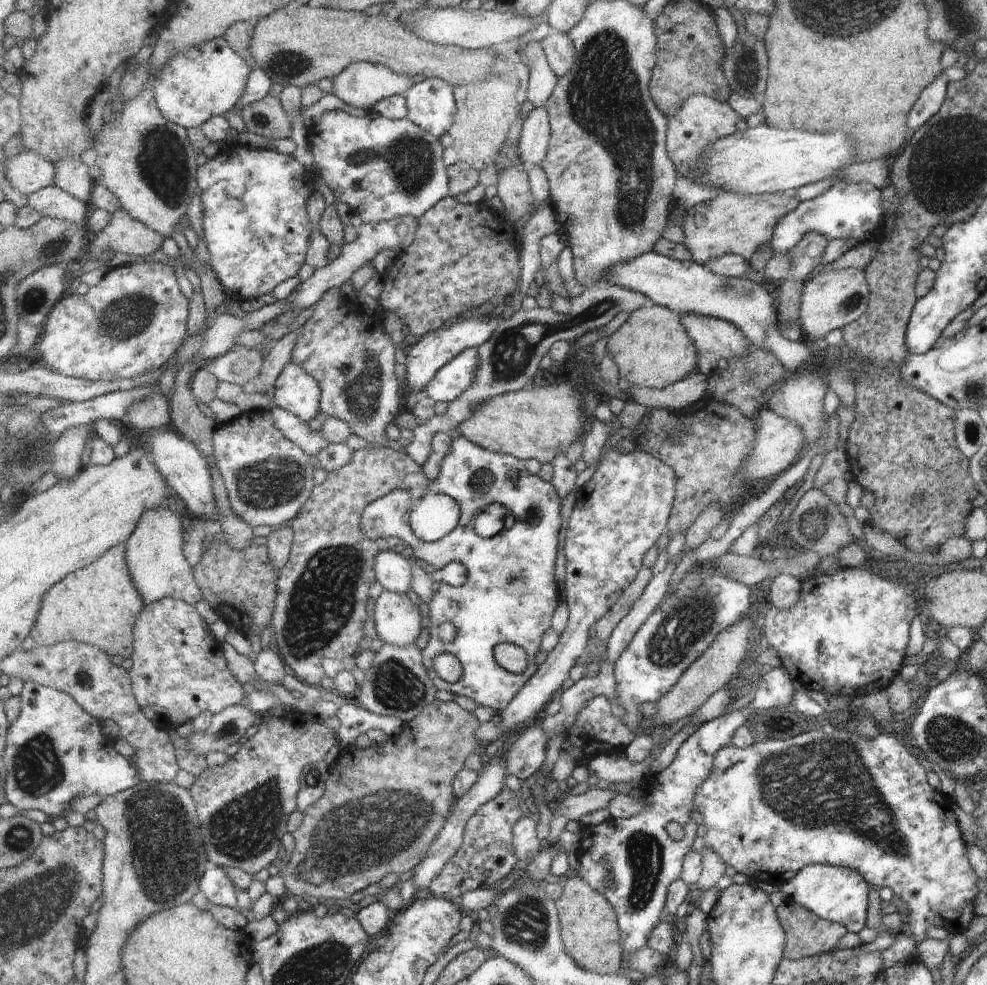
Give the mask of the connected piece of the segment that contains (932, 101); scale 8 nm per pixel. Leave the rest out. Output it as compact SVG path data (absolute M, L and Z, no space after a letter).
M941 75L920 92L918 100L908 114L908 129L917 131L940 111L946 100L948 83L945 76Z

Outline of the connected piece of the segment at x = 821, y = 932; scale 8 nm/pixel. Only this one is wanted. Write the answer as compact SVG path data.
M785 899L778 906L777 916L785 933L783 959L794 961L834 952L839 940L849 932L842 924L822 920L822 918L816 917L816 914L808 912L806 908L798 906L796 902L792 902L790 899Z

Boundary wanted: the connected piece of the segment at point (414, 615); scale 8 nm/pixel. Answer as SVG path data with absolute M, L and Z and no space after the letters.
M386 590L376 603L374 619L377 632L387 644L410 646L424 632L422 605L412 602L407 594Z

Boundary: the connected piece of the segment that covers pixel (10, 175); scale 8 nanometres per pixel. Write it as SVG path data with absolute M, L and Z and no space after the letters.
M38 152L20 153L4 167L6 178L25 196L48 186L57 186L58 168Z

